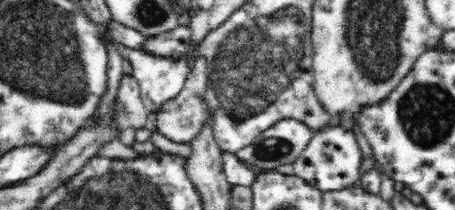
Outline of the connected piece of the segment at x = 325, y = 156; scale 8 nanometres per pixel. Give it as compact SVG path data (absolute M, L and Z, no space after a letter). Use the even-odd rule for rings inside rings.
M338 124L323 131L314 129L308 146L300 154L298 160L291 165L294 175L303 178L308 184L322 192L328 192L356 186L360 178L362 159L362 151L358 147L352 128L345 128L343 124Z

